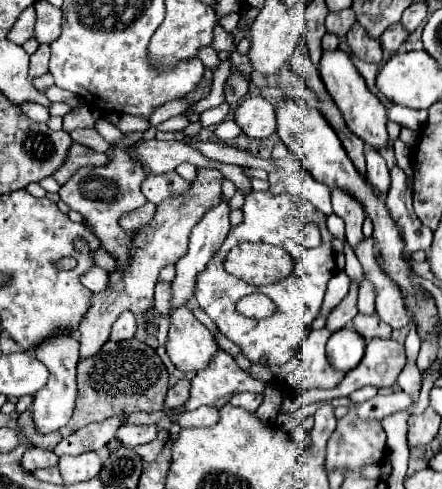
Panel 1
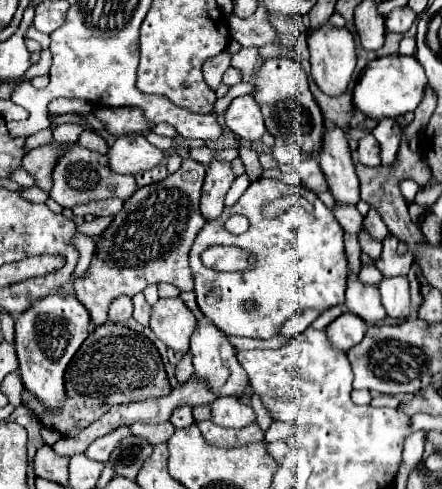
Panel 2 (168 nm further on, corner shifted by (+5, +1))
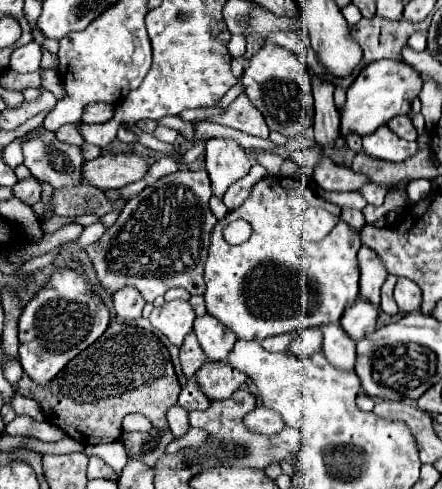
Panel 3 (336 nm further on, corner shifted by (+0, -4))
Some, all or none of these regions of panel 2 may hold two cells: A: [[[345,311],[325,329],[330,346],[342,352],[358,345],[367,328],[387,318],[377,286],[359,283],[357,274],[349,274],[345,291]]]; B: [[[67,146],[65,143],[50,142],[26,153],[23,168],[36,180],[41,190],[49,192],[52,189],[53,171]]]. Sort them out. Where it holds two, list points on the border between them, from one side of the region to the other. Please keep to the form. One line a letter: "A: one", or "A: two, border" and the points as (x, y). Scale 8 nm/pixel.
A: two, border (345, 310), (347, 309), (355, 314), (367, 327)
B: one

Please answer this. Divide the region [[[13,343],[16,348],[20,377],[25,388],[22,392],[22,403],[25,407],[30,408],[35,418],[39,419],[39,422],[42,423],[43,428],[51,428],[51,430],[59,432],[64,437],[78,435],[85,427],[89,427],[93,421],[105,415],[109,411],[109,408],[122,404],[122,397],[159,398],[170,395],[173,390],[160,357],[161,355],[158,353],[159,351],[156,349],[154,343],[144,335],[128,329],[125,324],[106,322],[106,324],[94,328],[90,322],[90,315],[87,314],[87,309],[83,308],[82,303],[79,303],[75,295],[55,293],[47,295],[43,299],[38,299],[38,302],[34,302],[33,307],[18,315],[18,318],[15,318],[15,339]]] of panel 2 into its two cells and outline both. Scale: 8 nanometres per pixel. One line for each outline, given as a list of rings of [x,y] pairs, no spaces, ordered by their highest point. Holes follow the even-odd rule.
[[[50,294],[15,318],[15,339],[22,383],[49,414],[57,414],[66,404],[65,373],[75,353],[94,331],[87,309],[75,295]]]
[[[106,322],[86,337],[65,373],[66,404],[57,414],[43,410],[30,391],[22,392],[22,403],[30,408],[43,428],[51,428],[64,437],[74,437],[100,419],[114,405],[122,404],[122,397],[159,398],[170,395],[172,386],[167,377],[160,353],[147,337],[128,329],[125,324]]]

